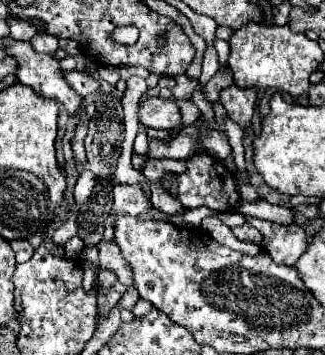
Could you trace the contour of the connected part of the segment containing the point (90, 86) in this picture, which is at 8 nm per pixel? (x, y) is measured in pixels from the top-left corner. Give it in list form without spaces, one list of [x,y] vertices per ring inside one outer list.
[[[70,70],[70,72],[66,72],[66,80],[70,80],[70,84],[76,88],[76,92],[82,94],[82,98],[92,96],[94,92],[100,92],[100,86],[94,82],[94,78],[88,72]]]

